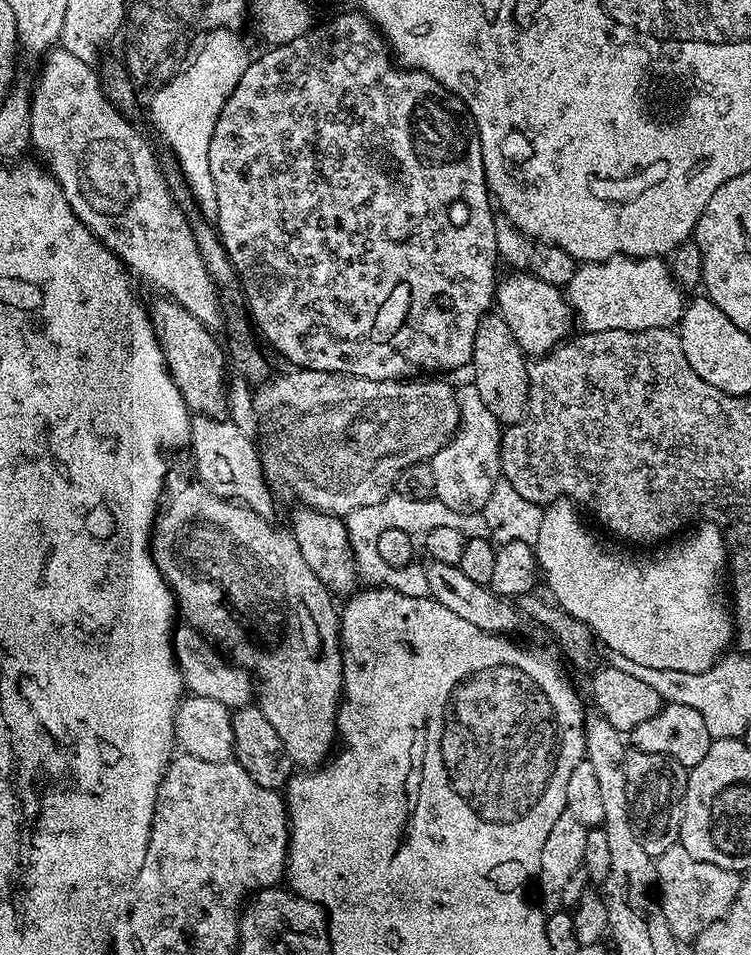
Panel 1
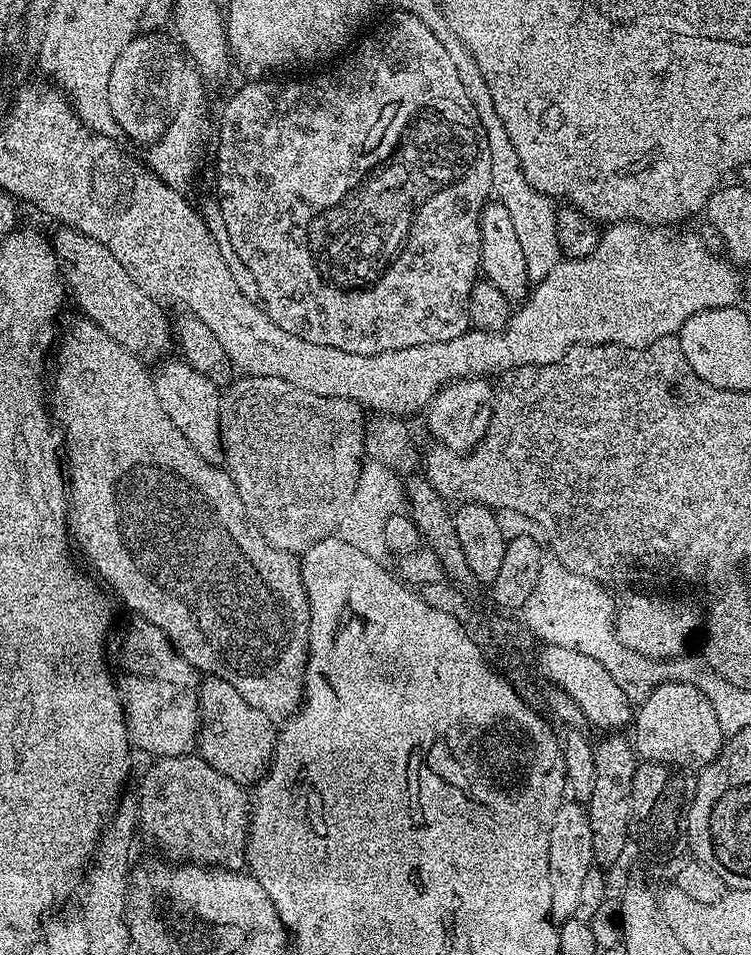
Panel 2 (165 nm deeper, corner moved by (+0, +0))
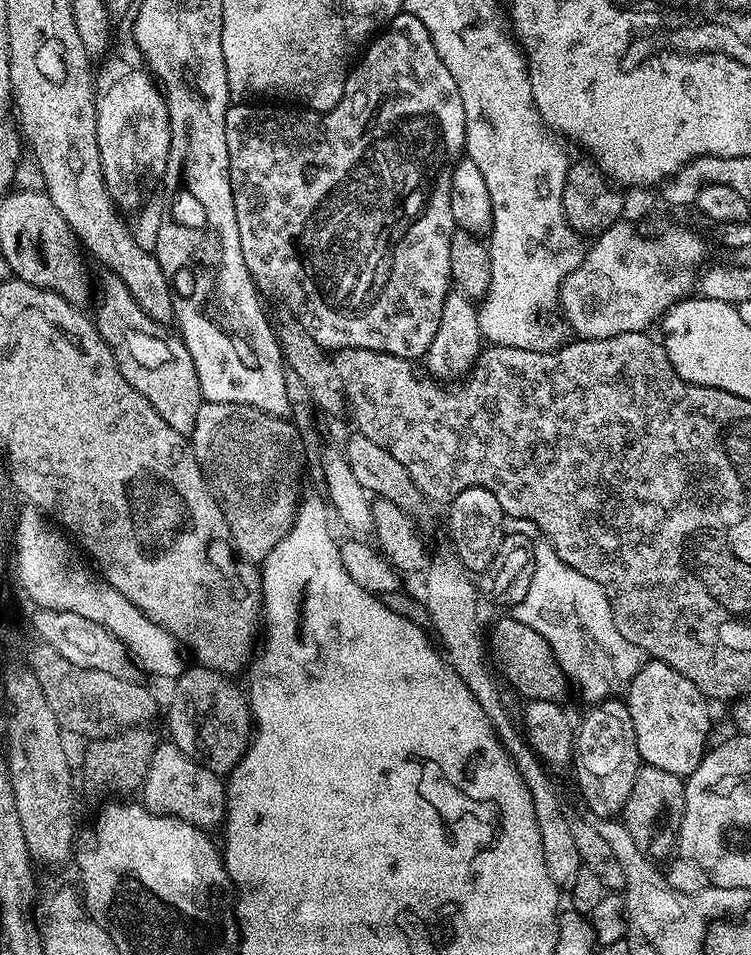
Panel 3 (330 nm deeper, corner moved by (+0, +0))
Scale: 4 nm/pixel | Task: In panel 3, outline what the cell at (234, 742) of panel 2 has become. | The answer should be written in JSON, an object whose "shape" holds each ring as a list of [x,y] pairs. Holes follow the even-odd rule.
{"shape":[[[199,666],[185,667],[184,671],[175,677],[176,689],[172,692],[172,701],[168,704],[168,732],[171,743],[182,750],[194,762],[206,766],[206,770],[217,774],[233,772],[238,762],[246,754],[248,745],[252,743],[254,721],[252,710],[247,695],[240,692],[231,684],[229,677],[222,672],[216,672],[213,668],[201,668]]]}

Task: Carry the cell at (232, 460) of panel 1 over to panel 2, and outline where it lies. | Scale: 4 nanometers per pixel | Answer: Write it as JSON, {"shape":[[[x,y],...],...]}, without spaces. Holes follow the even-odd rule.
{"shape":[[[168,358],[164,364],[152,376],[154,394],[158,394],[158,402],[162,402],[162,410],[166,410],[166,418],[182,430],[182,438],[194,446],[194,450],[203,460],[216,462],[221,459],[222,449],[220,446],[220,398],[221,389],[206,374],[198,374],[190,365],[185,364],[183,359]]]}

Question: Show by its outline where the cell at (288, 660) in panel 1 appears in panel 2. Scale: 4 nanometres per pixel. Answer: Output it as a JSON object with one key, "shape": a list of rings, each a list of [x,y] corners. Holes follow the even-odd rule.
{"shape":[[[79,318],[64,332],[64,337],[60,340],[60,353],[56,356],[56,377],[52,380],[52,408],[50,404],[50,412],[60,423],[60,428],[64,431],[64,440],[62,436],[62,448],[68,451],[68,460],[66,456],[66,480],[70,485],[70,511],[68,514],[68,522],[70,527],[71,537],[80,546],[81,550],[88,555],[90,563],[96,567],[101,578],[109,584],[110,587],[116,588],[116,592],[120,595],[125,606],[132,611],[133,617],[145,620],[146,622],[154,622],[154,626],[158,626],[158,630],[162,630],[166,634],[166,638],[173,646],[176,647],[176,652],[182,658],[186,658],[186,662],[190,662],[190,666],[196,668],[197,673],[211,674],[222,678],[222,682],[230,682],[230,686],[234,686],[234,690],[238,690],[238,694],[242,694],[242,698],[246,698],[246,702],[250,702],[250,706],[254,706],[257,710],[262,710],[262,714],[266,714],[266,718],[270,718],[274,722],[284,722],[296,715],[302,707],[304,698],[304,671],[308,669],[308,635],[310,634],[310,602],[308,601],[308,591],[302,582],[302,574],[300,573],[300,560],[291,552],[283,552],[274,546],[270,546],[270,542],[266,542],[266,538],[260,533],[259,528],[248,519],[244,511],[244,503],[242,498],[238,498],[238,490],[234,486],[232,477],[228,475],[223,467],[217,466],[215,463],[203,460],[201,456],[194,450],[194,446],[190,446],[190,442],[186,442],[186,438],[182,438],[182,430],[178,430],[178,426],[174,426],[174,422],[170,422],[170,418],[166,418],[166,410],[162,410],[162,402],[158,402],[158,394],[154,394],[154,386],[152,385],[152,376],[150,372],[144,369],[145,361],[141,357],[134,355],[132,352],[126,351],[118,342],[114,342],[114,338],[110,338],[110,334],[106,334],[100,329],[97,324],[92,323],[87,318]]]}

